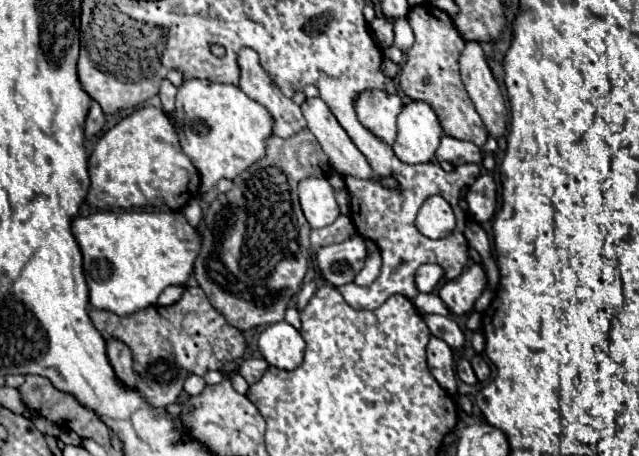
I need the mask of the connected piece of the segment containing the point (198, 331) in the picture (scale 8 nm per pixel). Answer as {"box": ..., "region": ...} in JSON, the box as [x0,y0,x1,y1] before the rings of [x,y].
{"box":[88,286,246,408],"region":[[[198,286],[186,288],[182,298],[178,302],[174,302],[172,306],[148,306],[144,310],[130,314],[130,316],[116,316],[112,312],[102,312],[96,308],[90,308],[88,314],[90,314],[92,324],[102,334],[104,340],[120,338],[120,342],[124,342],[132,350],[132,358],[134,358],[132,368],[136,370],[136,378],[140,378],[138,390],[154,408],[164,408],[172,402],[178,402],[178,398],[182,394],[184,380],[190,374],[204,376],[208,370],[222,370],[222,366],[226,362],[242,358],[244,348],[246,348],[244,334],[238,328],[232,328],[226,324],[224,316],[212,308],[206,294]]]}

